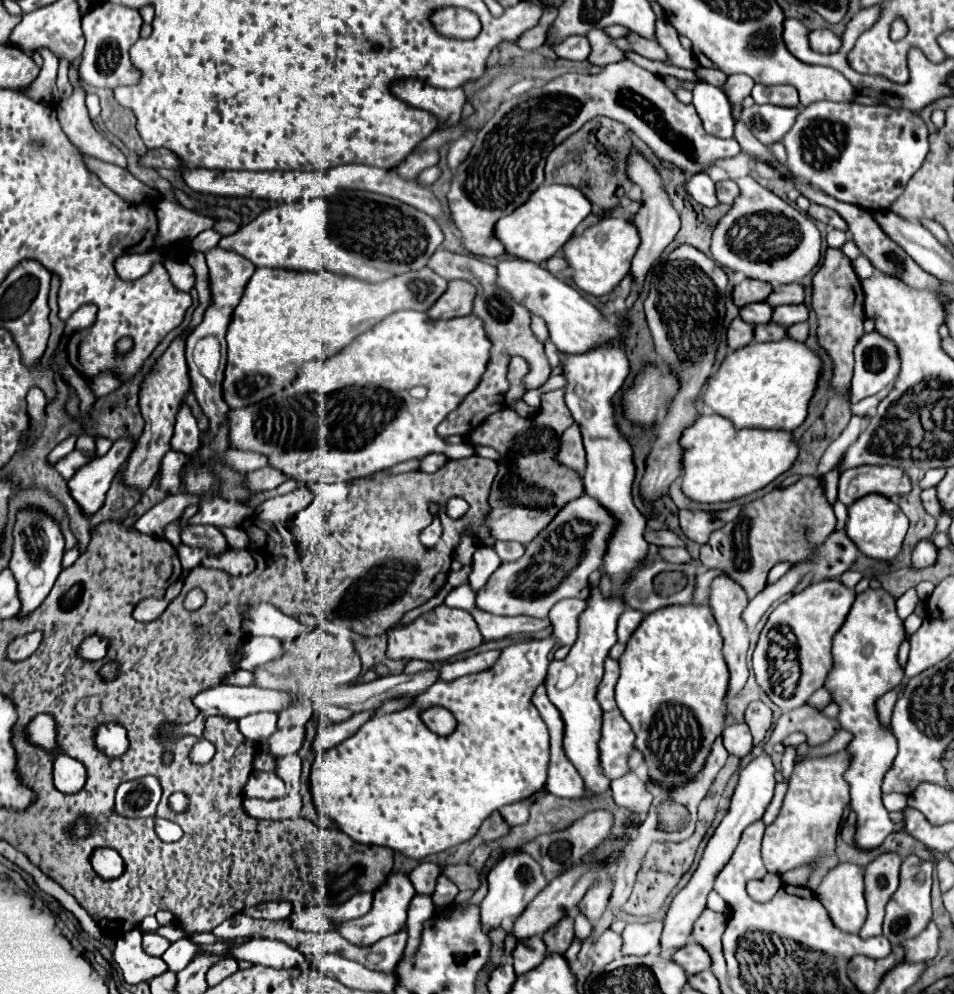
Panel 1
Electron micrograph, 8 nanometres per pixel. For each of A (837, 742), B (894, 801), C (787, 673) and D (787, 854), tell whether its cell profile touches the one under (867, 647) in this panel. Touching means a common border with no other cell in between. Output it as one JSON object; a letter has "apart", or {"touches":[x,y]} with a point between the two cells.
{"A":{"touches":[849,732]},"B":{"touches":[883,804]},"C":{"touches":[833,639]},"D":{"touches":[846,778]}}

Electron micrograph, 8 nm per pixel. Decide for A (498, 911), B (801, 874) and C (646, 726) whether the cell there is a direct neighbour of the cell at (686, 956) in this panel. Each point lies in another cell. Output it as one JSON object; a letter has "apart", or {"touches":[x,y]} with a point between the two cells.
{"A":"apart","B":"apart","C":"apart"}

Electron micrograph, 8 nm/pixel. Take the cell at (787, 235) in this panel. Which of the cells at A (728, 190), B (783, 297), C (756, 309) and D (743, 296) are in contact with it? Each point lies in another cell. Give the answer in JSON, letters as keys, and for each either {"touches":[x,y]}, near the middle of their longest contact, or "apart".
{"A":{"touches":[739,192]},"B":{"touches":[786,284]},"C":"apart","D":{"touches":[758,279]}}

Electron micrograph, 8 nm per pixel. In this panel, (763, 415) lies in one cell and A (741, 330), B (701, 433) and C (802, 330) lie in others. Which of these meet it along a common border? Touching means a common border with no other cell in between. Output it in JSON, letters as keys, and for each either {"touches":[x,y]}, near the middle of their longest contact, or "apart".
{"A":{"touches":[742,346]},"B":{"touches":[748,427]},"C":{"touches":[795,339]}}

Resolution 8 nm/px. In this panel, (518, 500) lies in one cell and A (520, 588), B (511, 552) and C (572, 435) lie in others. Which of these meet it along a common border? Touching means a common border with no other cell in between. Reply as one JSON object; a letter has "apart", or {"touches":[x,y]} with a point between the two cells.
{"A":{"touches":[553,518]},"B":{"touches":[511,540]},"C":{"touches":[558,452]}}

